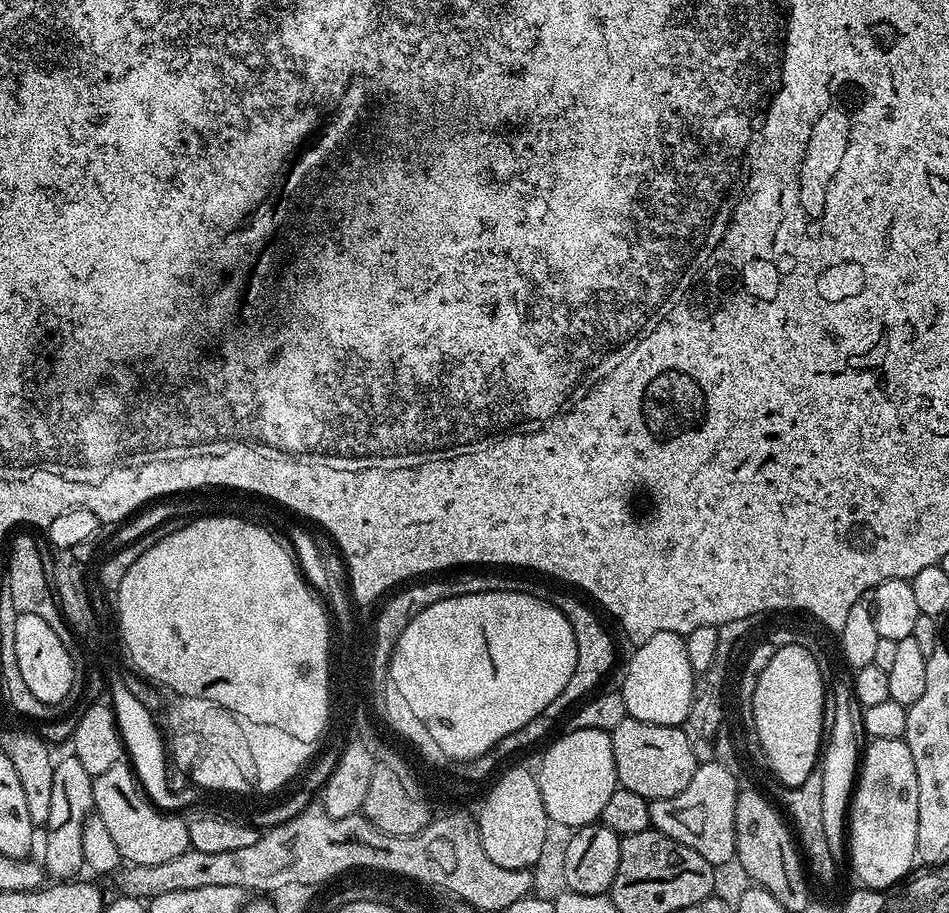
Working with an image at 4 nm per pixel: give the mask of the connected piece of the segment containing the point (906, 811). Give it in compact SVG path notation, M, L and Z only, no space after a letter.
M903 739L872 740L869 745L865 752L863 749L858 783L850 801L850 860L852 856L852 868L863 887L883 890L900 883L917 863L918 774L914 770L914 758L910 758L910 750Z

